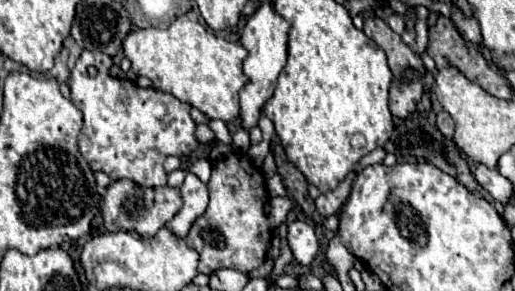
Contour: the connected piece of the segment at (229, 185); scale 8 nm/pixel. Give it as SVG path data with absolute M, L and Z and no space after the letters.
M232 153L214 163L208 191L210 205L186 235L188 247L196 249L200 255L198 271L212 275L214 271L228 267L250 273L264 263L266 249L274 237L274 229L266 217L266 187L262 173L246 155Z

